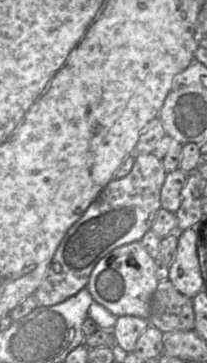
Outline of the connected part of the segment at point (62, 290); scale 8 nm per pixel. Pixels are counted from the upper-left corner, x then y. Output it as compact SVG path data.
M151 152L136 154L131 171L121 179L112 179L82 216L68 229L34 292L37 307L58 304L85 288L91 271L105 255L122 245L140 241L151 229L161 208L160 191L166 170Z

